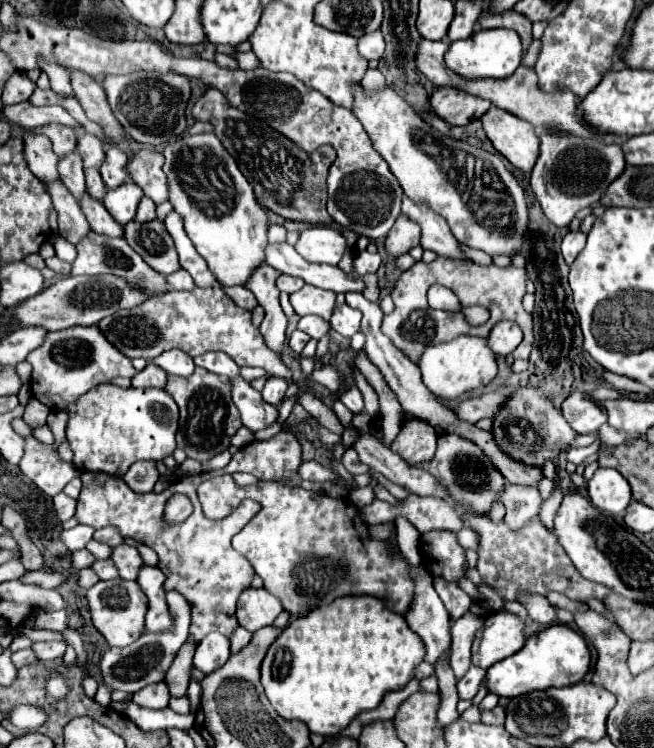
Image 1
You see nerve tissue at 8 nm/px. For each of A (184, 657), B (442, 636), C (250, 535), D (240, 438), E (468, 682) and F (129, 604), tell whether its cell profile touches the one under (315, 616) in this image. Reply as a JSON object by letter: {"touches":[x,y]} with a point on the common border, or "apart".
{"A":"apart","B":{"touches":[418,636]},"C":{"touches":[354,594]},"D":"apart","E":"apart","F":"apart"}

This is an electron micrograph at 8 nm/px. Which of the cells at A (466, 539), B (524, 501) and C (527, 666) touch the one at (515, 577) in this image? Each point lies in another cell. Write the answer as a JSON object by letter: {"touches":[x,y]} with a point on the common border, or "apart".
{"A":{"touches":[475,532]},"B":{"touches":[521,527]},"C":"apart"}

